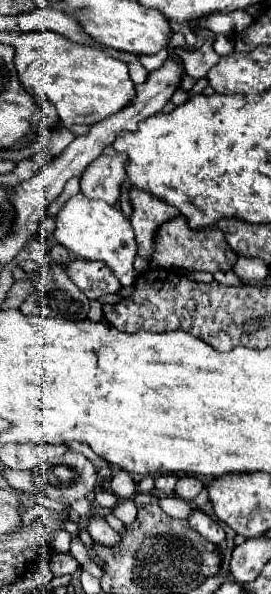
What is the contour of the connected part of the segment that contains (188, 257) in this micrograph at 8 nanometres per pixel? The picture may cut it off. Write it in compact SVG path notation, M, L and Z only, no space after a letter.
M178 216L166 224L160 226L156 240L154 240L154 258L152 264L158 268L186 268L186 270L204 270L204 272L228 272L234 268L238 254L234 254L228 248L228 242L224 234L214 226L214 228L204 228L204 230L192 230L186 222L184 216Z

